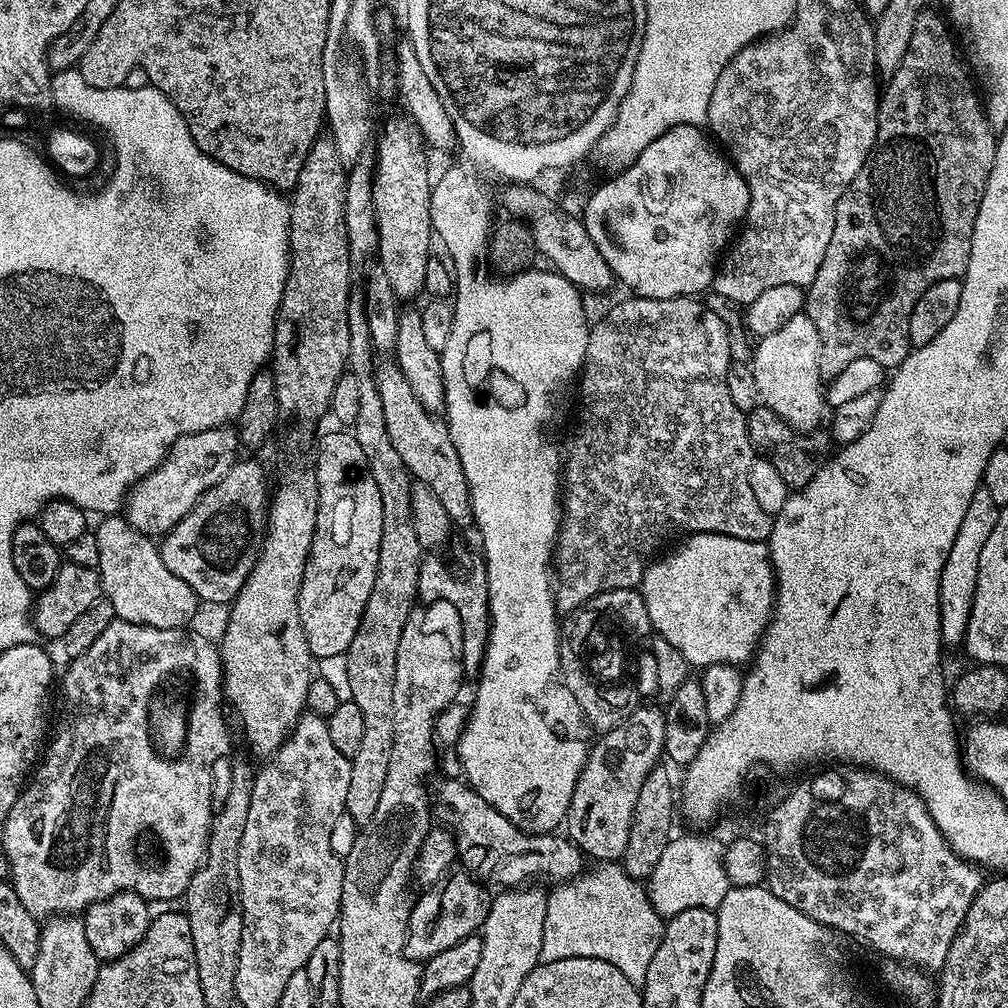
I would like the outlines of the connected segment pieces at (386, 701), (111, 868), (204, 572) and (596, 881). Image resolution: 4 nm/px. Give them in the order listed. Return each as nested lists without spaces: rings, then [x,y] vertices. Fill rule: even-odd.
[[[353,294],[348,298],[348,325],[350,326],[350,350],[348,351],[348,368],[358,378],[359,402],[358,418],[354,425],[354,435],[358,438],[358,446],[362,446],[362,454],[366,454],[366,462],[374,482],[378,482],[378,494],[382,498],[382,546],[378,550],[378,570],[374,578],[374,590],[370,590],[370,598],[366,602],[366,610],[362,614],[362,622],[358,626],[358,634],[354,634],[354,642],[350,642],[346,653],[346,674],[350,674],[351,700],[362,710],[362,718],[366,721],[366,735],[358,749],[350,759],[350,786],[346,789],[346,806],[344,811],[354,818],[358,826],[363,826],[374,818],[374,810],[378,810],[378,798],[382,798],[382,786],[386,786],[386,778],[390,770],[390,756],[394,746],[394,662],[398,662],[398,641],[402,638],[402,626],[406,626],[406,618],[410,618],[413,608],[418,604],[418,570],[422,559],[422,549],[418,542],[418,534],[414,534],[414,522],[410,514],[410,490],[414,483],[408,475],[402,457],[390,442],[390,434],[386,434],[386,417],[382,414],[382,398],[378,394],[378,386],[374,379],[374,349],[370,330],[364,321],[363,295]]]
[[[115,620],[110,622],[110,626],[106,626],[106,631],[94,641],[94,646],[90,646],[90,650],[86,650],[84,656],[75,657],[71,661],[72,664],[64,672],[64,681],[59,681],[58,692],[64,695],[64,717],[60,720],[60,725],[55,725],[54,735],[47,741],[46,751],[43,753],[42,761],[44,765],[36,772],[36,784],[32,782],[25,783],[24,789],[20,791],[19,798],[14,802],[14,806],[10,810],[10,814],[3,820],[2,828],[4,828],[4,844],[2,851],[8,859],[8,870],[10,873],[10,883],[12,888],[18,894],[18,898],[22,902],[22,906],[26,906],[26,910],[30,910],[30,914],[34,914],[37,918],[55,918],[61,914],[80,914],[83,913],[91,904],[101,900],[109,900],[114,894],[119,892],[137,892],[143,900],[155,902],[155,900],[176,900],[179,901],[187,892],[190,886],[190,880],[194,878],[194,874],[204,863],[204,855],[208,853],[208,835],[212,829],[212,817],[214,815],[214,804],[212,808],[212,771],[216,768],[216,763],[227,754],[230,750],[230,740],[192,740],[190,750],[186,760],[184,758],[174,758],[174,776],[160,776],[160,762],[156,760],[154,750],[148,752],[146,750],[146,740],[144,736],[122,736],[118,734],[118,724],[114,726],[114,712],[112,712],[112,676],[116,680],[120,680],[126,664],[134,658],[136,652],[144,652],[150,648],[156,648],[156,640],[160,642],[176,642],[178,646],[182,646],[182,664],[190,666],[192,672],[196,674],[196,682],[198,682],[198,690],[210,690],[210,692],[202,692],[206,698],[208,694],[214,696],[214,710],[219,710],[225,703],[224,686],[222,683],[222,669],[220,667],[220,654],[215,643],[212,644],[204,636],[192,632],[188,628],[159,628],[158,626],[146,626],[145,624],[135,624],[134,622],[126,622],[125,620]]]
[[[237,459],[236,465],[226,474],[226,478],[210,486],[210,490],[206,490],[206,494],[198,498],[196,505],[159,541],[162,562],[166,562],[166,567],[176,577],[182,578],[182,582],[186,582],[190,590],[194,590],[201,602],[208,603],[209,600],[212,604],[231,605],[251,574],[256,559],[260,557],[260,545],[264,543],[268,526],[269,503],[270,484],[268,488],[263,466],[256,460]]]
[[[616,866],[612,876],[581,874],[548,892],[546,930],[541,961],[562,958],[602,958],[618,966],[637,986],[646,982],[646,970],[664,937],[665,917],[654,910],[647,887]]]

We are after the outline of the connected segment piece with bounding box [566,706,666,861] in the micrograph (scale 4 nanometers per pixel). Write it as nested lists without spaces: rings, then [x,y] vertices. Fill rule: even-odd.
[[[644,707],[635,708],[621,724],[603,733],[600,741],[591,745],[588,761],[574,786],[566,817],[566,836],[585,857],[616,861],[623,857],[626,842],[630,842],[638,790],[642,790],[646,774],[658,767],[665,755],[665,713],[660,708]]]

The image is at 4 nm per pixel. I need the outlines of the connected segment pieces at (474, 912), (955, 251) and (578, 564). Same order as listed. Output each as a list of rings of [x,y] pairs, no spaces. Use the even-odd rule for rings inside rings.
[[[449,871],[437,884],[427,885],[424,893],[415,897],[408,919],[408,936],[404,939],[404,955],[411,960],[423,962],[434,958],[434,954],[450,950],[450,946],[483,929],[493,897],[488,896],[489,889],[475,875],[456,871]]]
[[[925,10],[920,13],[918,22],[914,22],[914,34],[910,37],[910,50],[906,50],[906,58],[898,66],[893,76],[887,77],[882,95],[878,100],[876,113],[876,145],[866,158],[862,170],[850,182],[850,186],[842,194],[834,214],[834,234],[830,234],[830,246],[826,246],[826,258],[822,258],[822,266],[818,266],[818,274],[814,274],[811,284],[806,288],[806,314],[814,322],[818,330],[820,343],[820,378],[827,382],[833,380],[850,363],[863,356],[875,356],[886,370],[895,370],[908,357],[910,345],[910,314],[914,314],[914,306],[922,294],[934,282],[954,280],[963,277],[970,262],[970,242],[974,234],[974,222],[978,218],[978,206],[982,202],[982,194],[986,190],[986,182],[990,178],[990,170],[996,157],[997,133],[988,125],[984,106],[973,81],[969,69],[958,51],[957,41],[939,11]]]
[[[633,295],[628,299],[632,300],[624,300],[621,304],[614,305],[597,324],[595,321],[588,330],[586,358],[584,359],[584,366],[581,368],[578,377],[578,392],[580,388],[580,425],[577,426],[576,433],[572,436],[572,445],[569,448],[567,445],[566,455],[562,460],[562,523],[554,549],[554,591],[556,594],[556,611],[560,614],[571,614],[575,612],[587,600],[603,592],[618,590],[619,588],[636,588],[644,578],[645,568],[648,567],[653,557],[657,555],[656,547],[659,546],[660,540],[666,539],[667,536],[676,536],[679,532],[684,532],[683,534],[713,532],[714,534],[726,534],[730,538],[767,541],[769,534],[772,532],[773,517],[768,516],[766,510],[762,510],[762,506],[758,506],[758,501],[754,498],[754,493],[750,491],[750,466],[754,459],[754,453],[752,443],[750,442],[750,434],[748,433],[748,418],[745,412],[738,410],[738,406],[734,406],[734,402],[730,402],[730,390],[726,390],[726,374],[728,373],[728,367],[733,363],[732,355],[730,354],[728,331],[722,322],[722,318],[718,318],[718,314],[714,314],[714,310],[710,310],[707,303],[700,298],[690,296],[679,296],[678,298],[646,298],[645,296]]]

